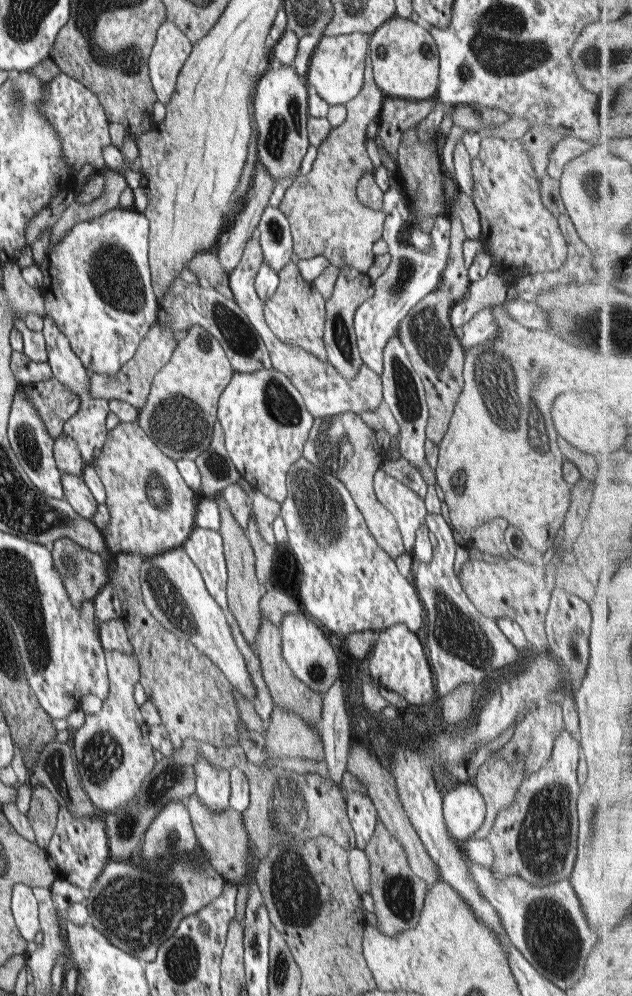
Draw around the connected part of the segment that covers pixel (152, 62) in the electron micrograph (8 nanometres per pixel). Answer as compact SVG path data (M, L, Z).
M166 20L160 25L149 56L149 77L151 78L154 92L157 94L157 100L164 105L172 98L176 90L178 75L192 49L191 40L173 22Z

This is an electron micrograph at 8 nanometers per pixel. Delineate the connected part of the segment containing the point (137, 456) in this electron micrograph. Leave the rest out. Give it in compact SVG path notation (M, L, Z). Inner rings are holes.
M120 422L118 425L107 432L106 442L99 452L99 455L92 461L92 466L100 478L100 482L105 486L106 502L105 504L110 511L110 524L106 529L101 530L101 533L106 539L109 551L116 555L121 552L127 553L138 553L143 554L144 557L152 557L156 554L160 554L164 551L170 550L172 548L178 548L182 546L193 531L195 526L195 516L197 513L197 504L195 490L192 490L186 482L183 480L182 476L179 474L176 461L169 457L166 453L163 453L156 445L155 442L143 431L143 428L138 422Z

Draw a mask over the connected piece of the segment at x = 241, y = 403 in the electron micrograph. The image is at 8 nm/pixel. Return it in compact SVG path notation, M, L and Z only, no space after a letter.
M264 369L252 373L235 373L224 388L217 407L217 420L225 434L225 447L230 460L243 480L268 498L282 503L287 497L290 468L303 457L303 448L314 426L300 392L282 372Z

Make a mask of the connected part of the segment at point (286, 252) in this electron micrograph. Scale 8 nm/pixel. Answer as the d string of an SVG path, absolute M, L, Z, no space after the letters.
M268 204L263 210L257 230L259 243L263 250L263 260L272 270L280 272L292 258L293 238L286 216L279 207Z

